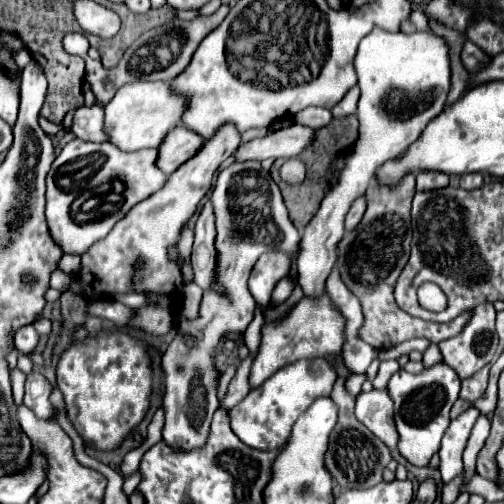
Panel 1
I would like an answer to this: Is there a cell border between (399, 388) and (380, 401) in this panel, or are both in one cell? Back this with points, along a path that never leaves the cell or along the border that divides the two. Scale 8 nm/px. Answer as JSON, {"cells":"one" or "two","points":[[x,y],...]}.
{"cells":"two","points":[[386,388],[388,389],[389,395],[392,397],[393,400],[394,422],[396,432],[398,433],[397,449]]}

